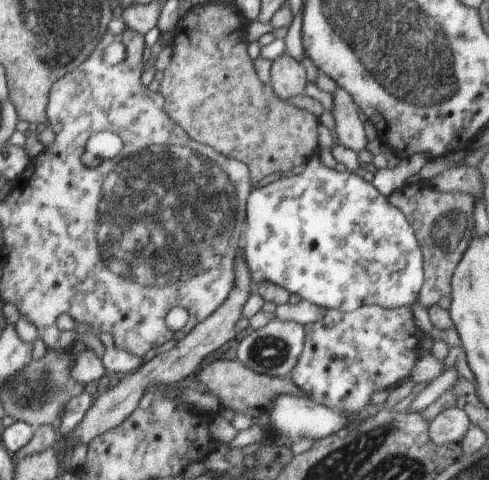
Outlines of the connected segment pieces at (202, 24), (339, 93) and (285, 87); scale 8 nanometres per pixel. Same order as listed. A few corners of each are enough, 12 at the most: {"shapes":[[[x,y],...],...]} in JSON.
{"shapes":[[[233,2],[174,27],[159,93],[252,182],[306,164],[314,114],[260,82]],[[340,87],[332,93],[338,143],[356,153],[368,140],[357,104]],[[287,52],[272,60],[271,85],[284,100],[306,90],[306,69]]]}

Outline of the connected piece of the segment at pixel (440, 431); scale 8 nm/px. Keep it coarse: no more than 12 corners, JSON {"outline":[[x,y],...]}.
{"outline":[[458,406],[443,410],[431,422],[442,444],[460,444],[471,426]]}

